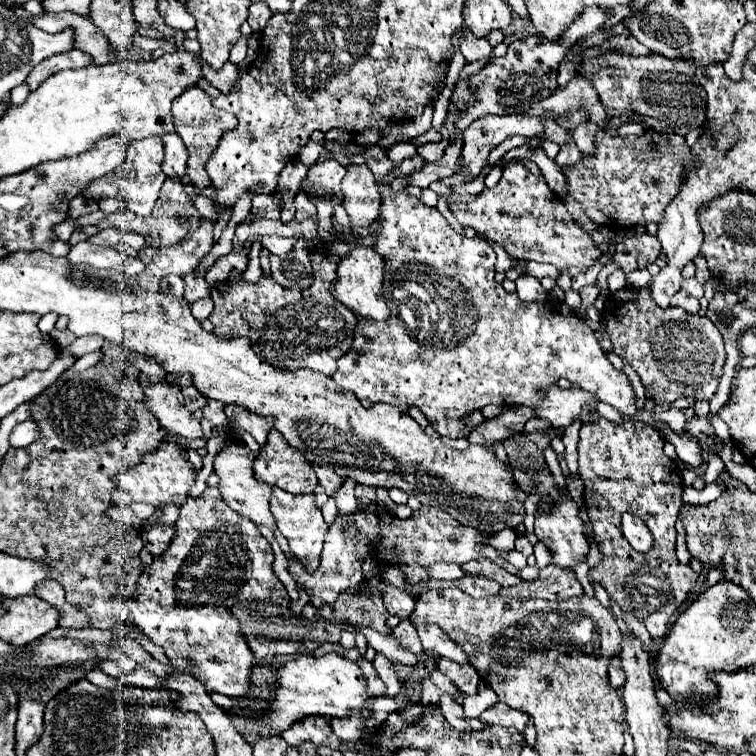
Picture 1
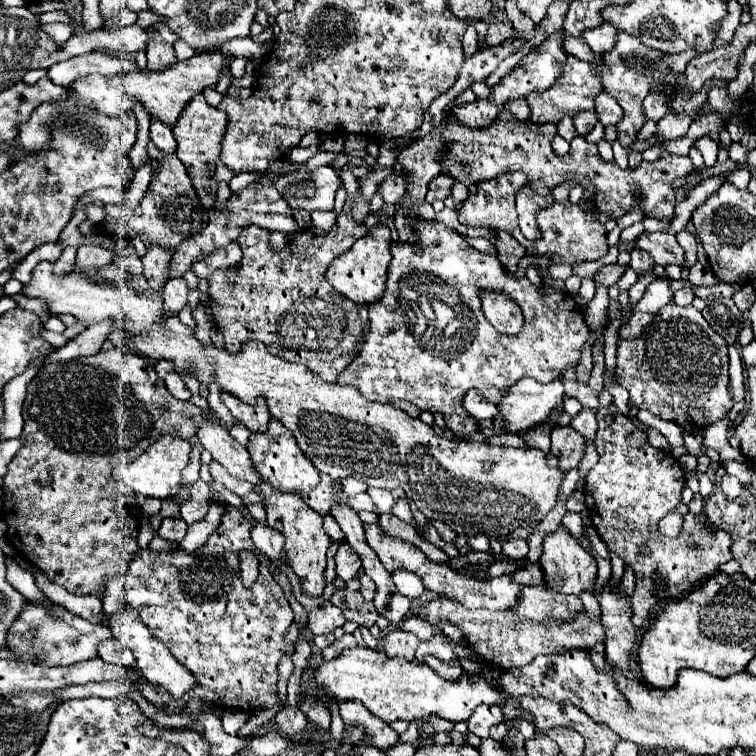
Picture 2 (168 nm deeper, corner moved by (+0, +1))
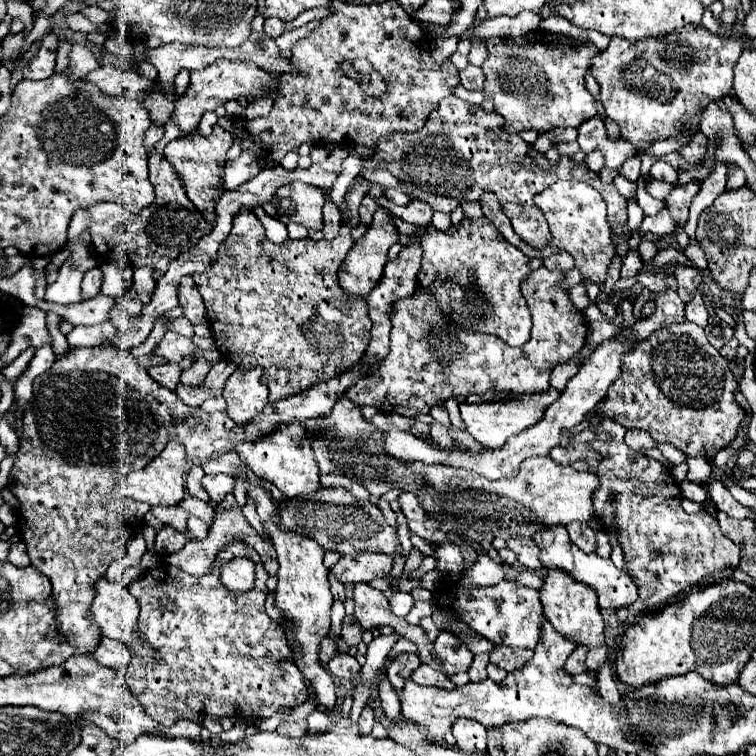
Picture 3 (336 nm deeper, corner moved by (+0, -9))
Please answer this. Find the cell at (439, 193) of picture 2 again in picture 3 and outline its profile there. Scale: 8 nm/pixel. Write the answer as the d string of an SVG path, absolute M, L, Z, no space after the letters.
M379 197L379 203L385 209L389 209L391 213L395 213L399 219L403 219L405 223L411 223L411 225L417 225L417 227L425 227L431 221L431 215L433 215L433 209L427 203L421 203L421 201L411 201L409 205L399 207L391 201L387 201L385 197Z

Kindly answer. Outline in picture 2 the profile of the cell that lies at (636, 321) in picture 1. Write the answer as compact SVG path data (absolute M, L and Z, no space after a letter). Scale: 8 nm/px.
M673 301L661 309L651 325L643 331L635 341L619 341L617 345L617 369L615 379L621 387L629 391L629 407L645 409L659 419L677 423L683 431L699 435L709 425L723 419L733 407L733 399L729 395L729 357L725 339L711 329L699 309L693 305L679 307Z

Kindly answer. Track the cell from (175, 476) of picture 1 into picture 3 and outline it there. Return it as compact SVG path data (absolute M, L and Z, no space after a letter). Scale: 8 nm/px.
M177 441L167 443L167 447L141 471L129 473L119 481L119 489L125 497L131 497L135 501L143 501L147 505L159 505L159 507L171 507L177 505L185 497L185 475L189 473L189 461L185 455L185 447Z

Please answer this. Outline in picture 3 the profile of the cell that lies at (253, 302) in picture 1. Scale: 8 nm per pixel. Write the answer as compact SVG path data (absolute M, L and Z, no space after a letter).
M353 183L345 195L347 209L355 209L355 217L347 215L347 223L341 223L341 233L327 241L315 239L299 239L285 241L281 245L271 243L265 237L265 229L261 223L249 223L249 215L253 211L241 211L235 215L233 229L229 237L221 243L219 255L211 271L195 273L193 279L207 307L207 321L213 329L213 339L219 353L231 359L239 369L261 369L263 381L269 389L269 401L279 401L289 395L307 391L323 381L335 379L341 373L355 369L367 353L371 341L371 319L367 313L365 299L347 299L337 285L337 269L343 261L343 255L353 247L351 231L359 225L357 209L367 195L367 187L361 183Z

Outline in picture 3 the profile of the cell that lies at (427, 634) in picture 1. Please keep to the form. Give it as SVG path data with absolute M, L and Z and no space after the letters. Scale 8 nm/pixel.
M401 637L401 639L399 639L395 645L393 645L393 649L391 649L391 657L399 655L399 653L403 653L403 651L411 651L411 653L417 653L417 645L415 645L415 643L411 643L409 639Z

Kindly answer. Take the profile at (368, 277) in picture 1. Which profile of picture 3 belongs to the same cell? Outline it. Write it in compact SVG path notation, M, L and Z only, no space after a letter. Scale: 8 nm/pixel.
M379 209L373 215L373 221L371 221L367 233L363 235L363 239L355 243L355 247L347 253L345 261L339 267L339 287L343 289L345 295L367 297L377 287L377 283L383 275L383 269L385 269L385 263L387 263L387 251L397 239L399 239L399 233L397 233L391 217L389 217L389 211Z

